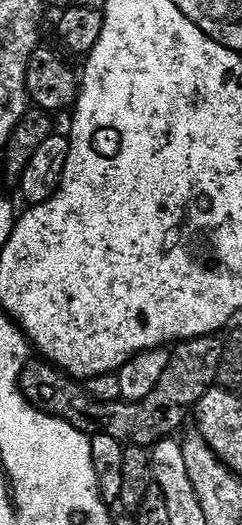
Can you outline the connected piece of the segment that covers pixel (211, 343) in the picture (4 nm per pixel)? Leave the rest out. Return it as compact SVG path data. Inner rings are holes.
M213 335L179 342L171 350L172 358L162 379L158 379L158 387L154 387L144 401L95 401L77 378L68 376L64 370L43 359L29 359L22 367L20 389L29 405L52 417L61 417L83 433L108 433L124 447L151 447L169 440L176 432L179 434L180 424L187 417L189 420L190 410L200 402L208 389L217 384L219 377L216 376L224 361L224 345L220 339Z

